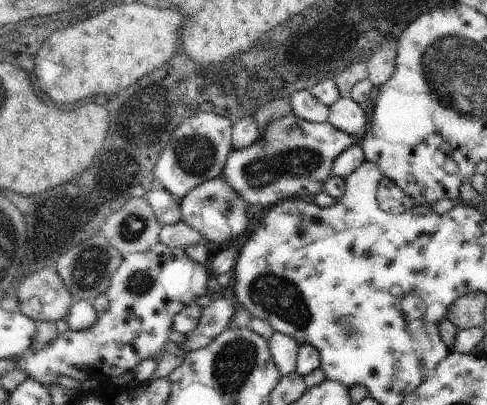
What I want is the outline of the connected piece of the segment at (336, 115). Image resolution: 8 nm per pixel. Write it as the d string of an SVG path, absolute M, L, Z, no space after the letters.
M350 96L338 98L328 108L328 122L334 128L354 136L354 140L358 140L358 142L366 136L366 130L368 130L368 116L366 116L364 106L354 102Z

